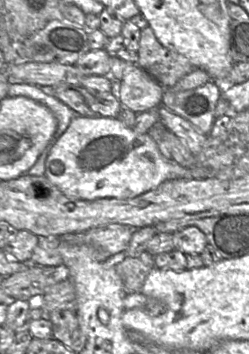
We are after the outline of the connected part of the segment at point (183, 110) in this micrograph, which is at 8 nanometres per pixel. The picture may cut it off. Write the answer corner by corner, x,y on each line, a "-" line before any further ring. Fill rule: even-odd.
210,81
194,89
179,92
164,88
162,105
191,122
204,135
209,136
219,97
220,89
215,82

